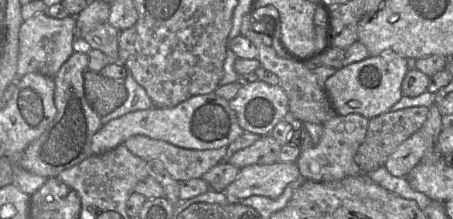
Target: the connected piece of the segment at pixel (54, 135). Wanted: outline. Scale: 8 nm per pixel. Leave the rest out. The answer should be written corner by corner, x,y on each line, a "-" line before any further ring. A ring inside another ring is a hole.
77,49
61,66
54,76
54,104
57,114
43,134
31,142
24,150
19,165
26,171
45,177
57,177
62,171
73,167
92,155
91,142
94,134
103,126
101,117
91,108
84,95
84,73
88,69
89,58
87,50

